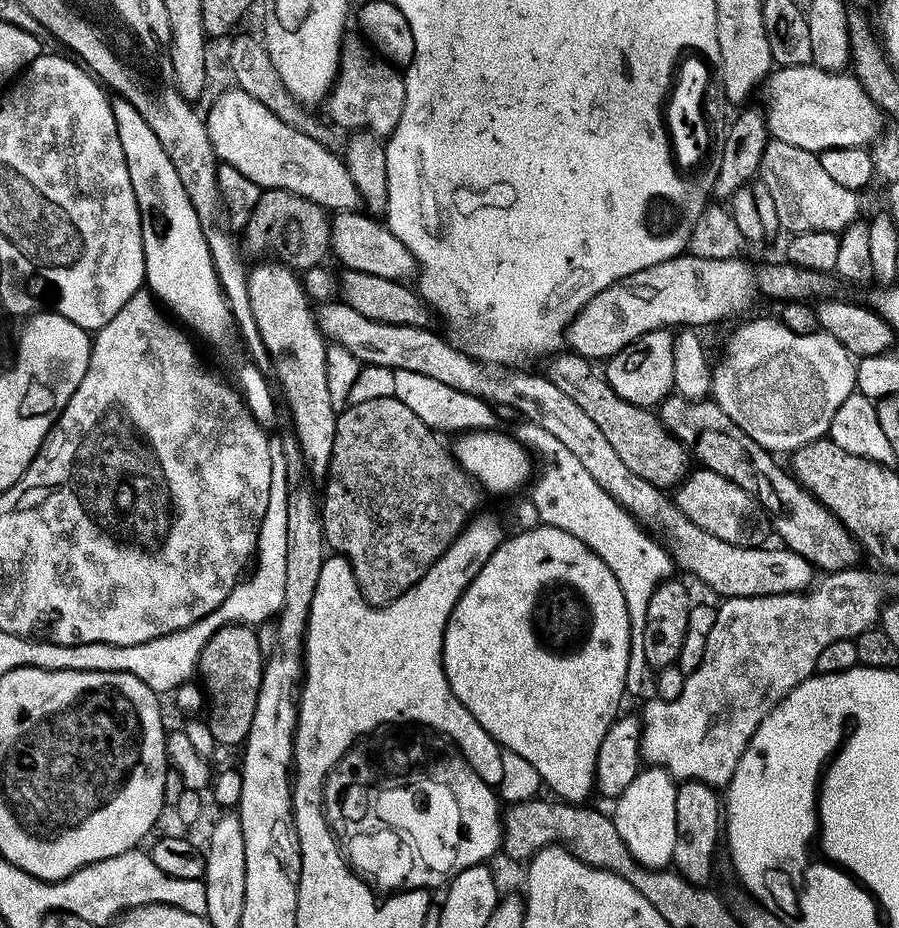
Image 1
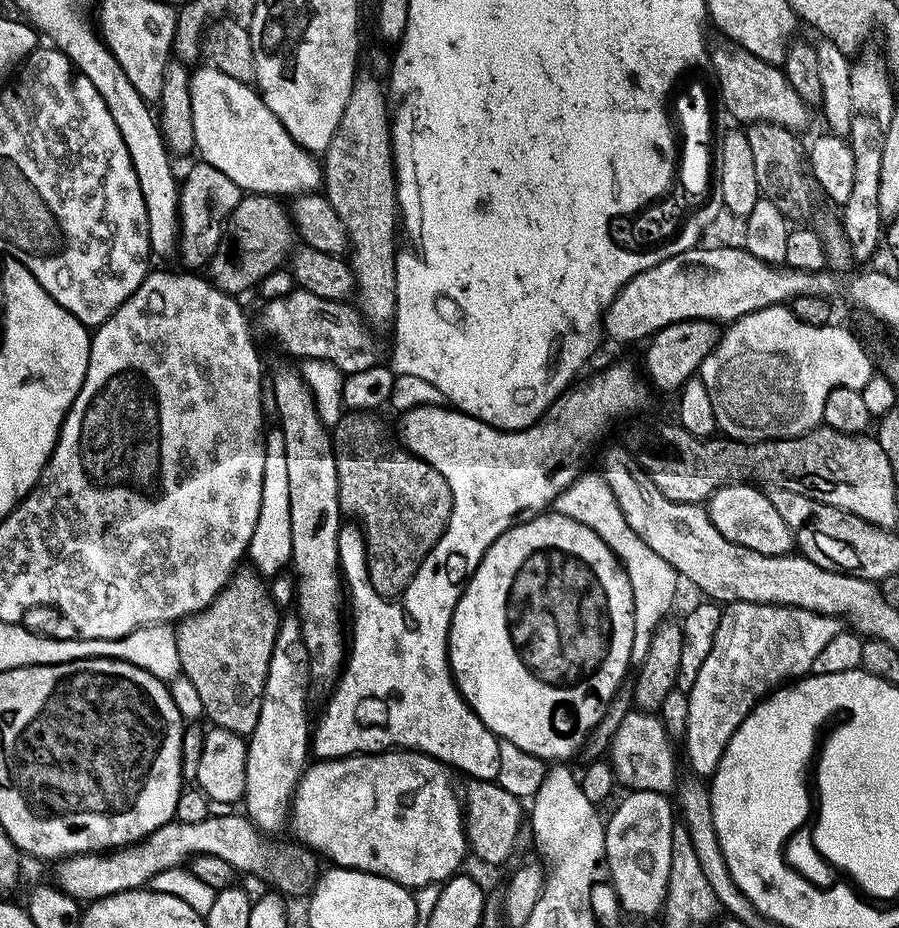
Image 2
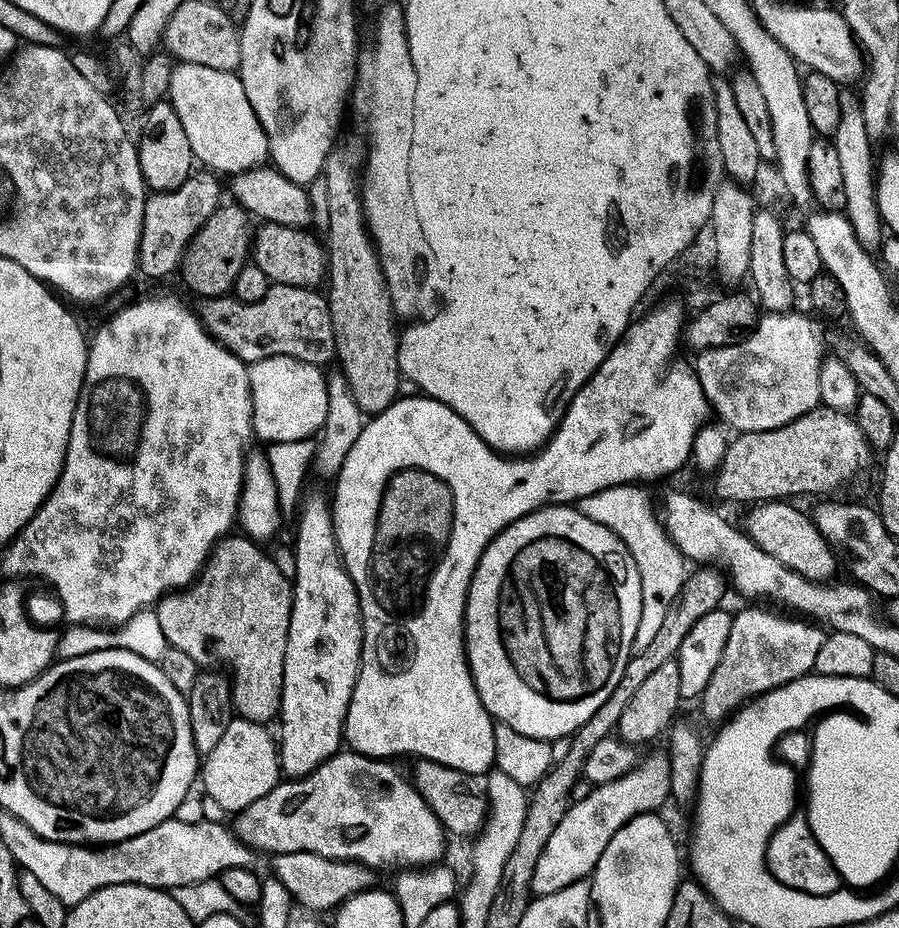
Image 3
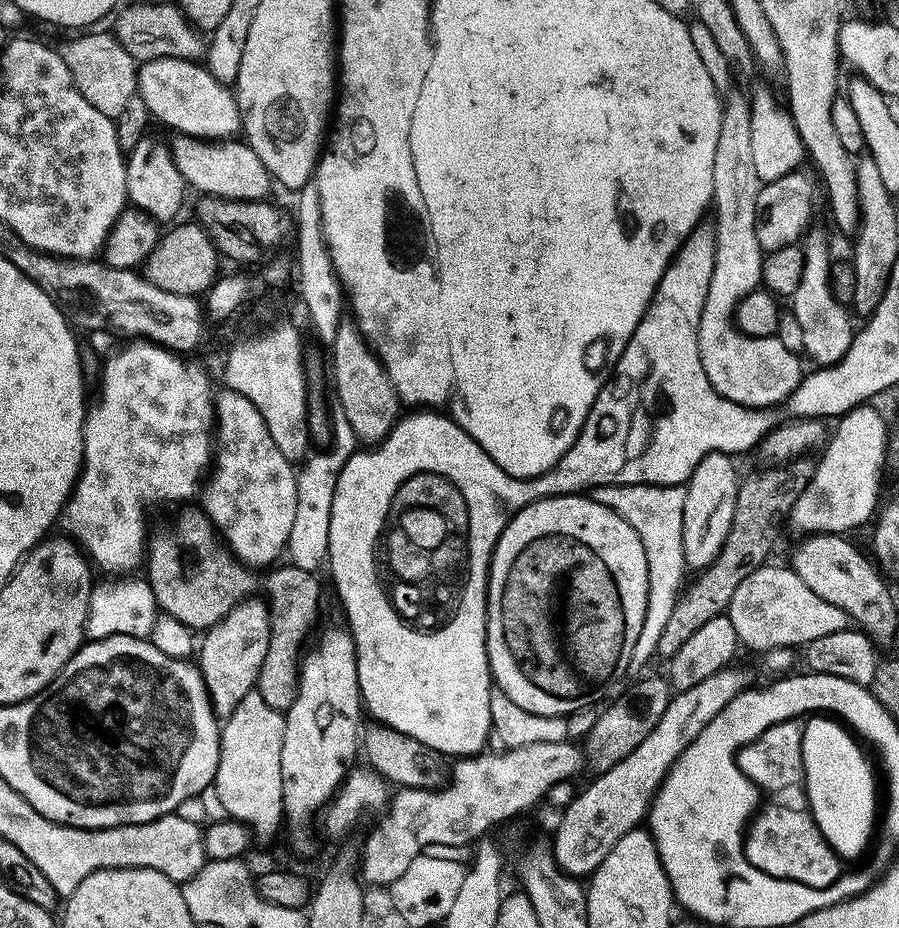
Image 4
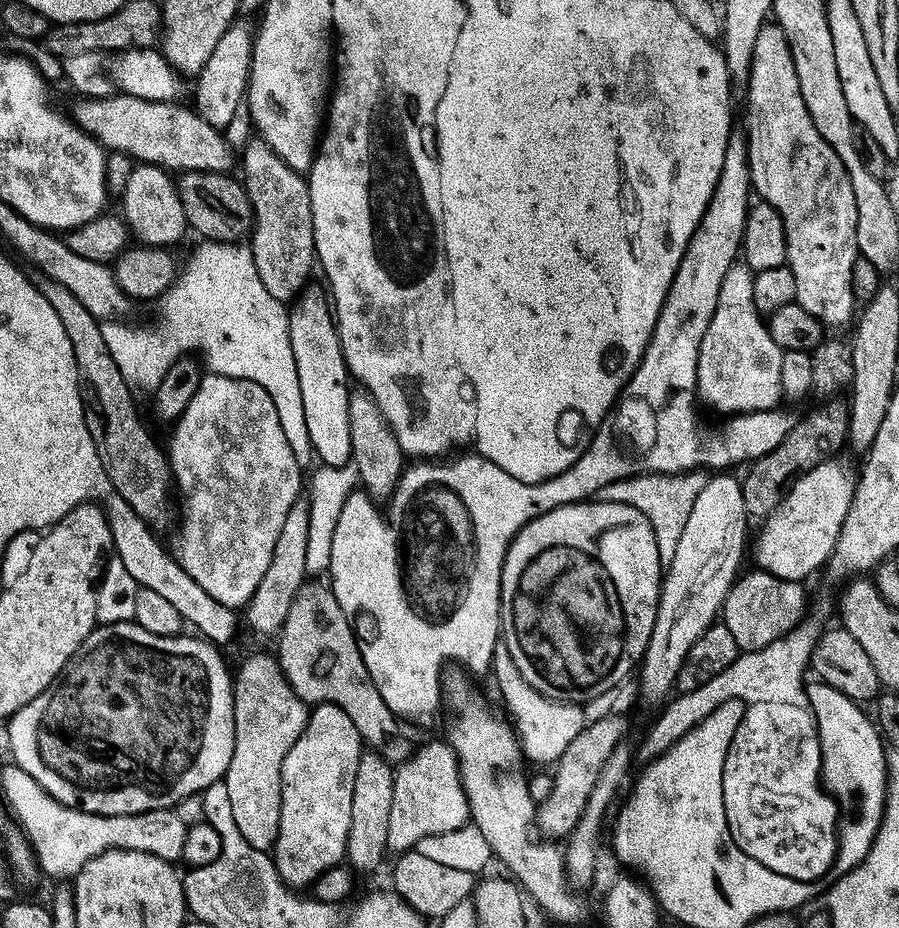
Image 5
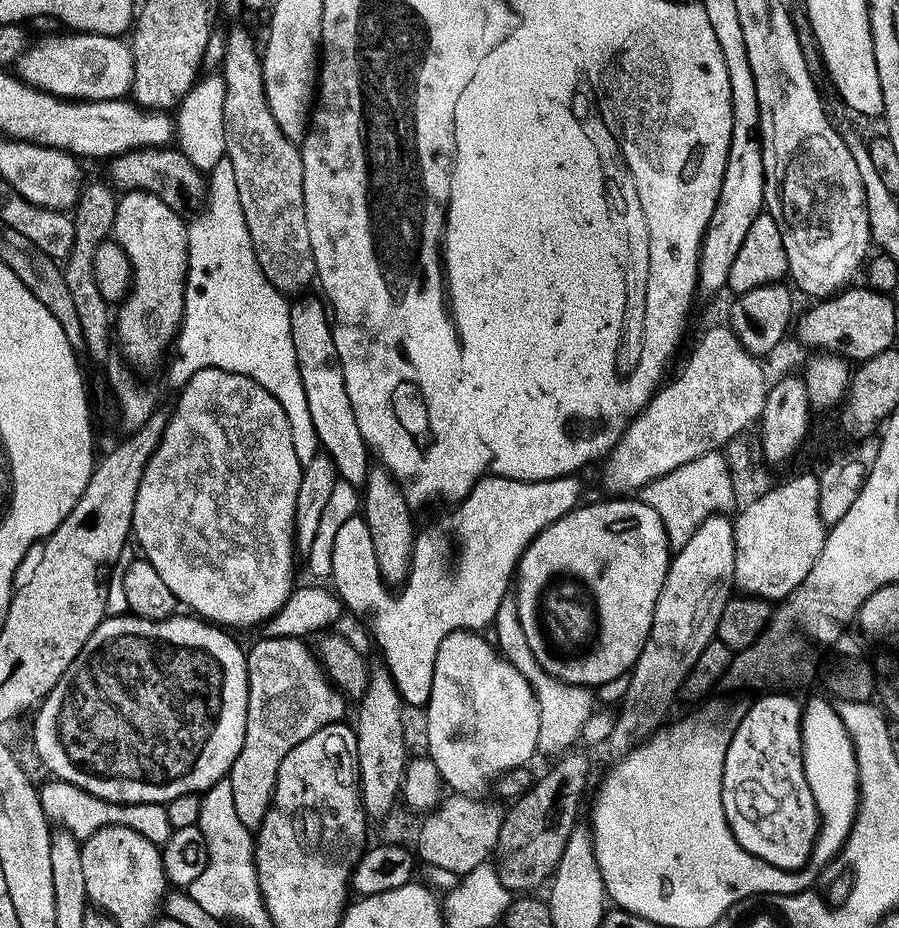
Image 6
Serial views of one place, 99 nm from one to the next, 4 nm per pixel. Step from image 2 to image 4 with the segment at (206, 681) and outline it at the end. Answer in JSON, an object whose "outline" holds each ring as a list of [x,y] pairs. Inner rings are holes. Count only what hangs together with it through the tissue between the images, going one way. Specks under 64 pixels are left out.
{"outline":[[[184,506],[176,516],[176,529],[173,532],[160,532],[146,544],[146,579],[156,599],[156,607],[161,613],[172,615],[188,628],[207,630],[231,610],[241,600],[247,600],[256,592],[256,576],[251,567],[239,560],[227,543],[212,527],[203,509],[198,506]],[[291,566],[275,568],[271,569],[273,572],[264,584],[265,590],[268,591],[266,603],[271,609],[272,633],[269,649],[261,666],[258,690],[262,698],[266,698],[268,706],[286,710],[296,697],[298,665],[302,660],[304,639],[307,638],[308,631],[320,612],[320,584],[316,581],[316,572],[307,572]]]}

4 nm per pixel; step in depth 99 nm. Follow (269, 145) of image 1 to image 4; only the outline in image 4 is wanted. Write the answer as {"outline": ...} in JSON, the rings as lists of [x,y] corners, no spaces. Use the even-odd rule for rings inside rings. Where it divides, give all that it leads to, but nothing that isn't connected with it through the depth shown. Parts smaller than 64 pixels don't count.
{"outline":[[[162,57],[141,63],[138,68],[138,96],[149,113],[152,111],[166,127],[174,128],[178,134],[219,142],[235,137],[242,128],[240,105],[233,89],[214,79],[200,62]]]}

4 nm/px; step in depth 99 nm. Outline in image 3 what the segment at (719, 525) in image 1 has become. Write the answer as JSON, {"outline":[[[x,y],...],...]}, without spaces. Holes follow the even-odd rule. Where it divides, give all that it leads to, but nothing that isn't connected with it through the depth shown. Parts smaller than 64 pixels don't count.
{"outline":[[[779,500],[757,503],[748,516],[747,535],[763,552],[770,554],[770,558],[778,558],[782,566],[802,574],[807,580],[831,581],[835,577],[832,575],[836,572],[837,553],[816,528],[811,515],[807,511],[799,512],[792,504],[795,503]]]}

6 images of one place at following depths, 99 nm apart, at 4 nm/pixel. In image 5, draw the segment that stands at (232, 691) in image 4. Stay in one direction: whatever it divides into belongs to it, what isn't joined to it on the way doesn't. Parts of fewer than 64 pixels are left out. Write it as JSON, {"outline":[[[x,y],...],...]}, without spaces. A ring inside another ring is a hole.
{"outline":[[[304,496],[297,497],[294,505],[290,506],[285,521],[282,522],[281,533],[278,534],[278,539],[274,544],[274,553],[271,554],[270,566],[266,568],[257,590],[251,596],[244,610],[245,623],[247,620],[251,630],[258,634],[272,635],[273,637],[279,633],[297,591],[305,583],[308,574],[305,566],[309,524],[309,499]]]}

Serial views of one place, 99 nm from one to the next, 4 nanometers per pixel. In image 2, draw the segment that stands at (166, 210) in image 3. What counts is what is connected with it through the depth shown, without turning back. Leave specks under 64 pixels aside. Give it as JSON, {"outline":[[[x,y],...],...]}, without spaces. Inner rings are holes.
{"outline":[[[197,161],[188,172],[186,182],[180,186],[180,231],[178,233],[178,253],[185,269],[196,272],[211,263],[212,256],[220,246],[224,232],[224,219],[237,206],[244,193],[214,166],[204,161]],[[216,206],[216,212],[214,208]],[[201,267],[201,268],[200,268]]]}

